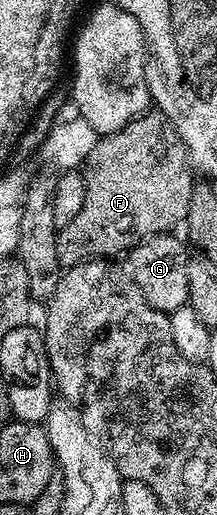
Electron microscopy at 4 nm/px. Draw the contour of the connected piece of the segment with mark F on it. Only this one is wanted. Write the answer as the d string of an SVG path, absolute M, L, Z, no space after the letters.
M148 109L142 115L138 115L136 119L130 119L121 129L102 136L97 141L97 145L93 145L87 162L81 168L81 174L85 181L85 202L81 204L81 210L78 211L77 217L73 217L73 221L69 221L69 225L58 228L58 235L56 237L57 261L59 262L60 268L63 269L74 267L77 263L82 263L96 257L115 257L111 255L117 254L118 251L120 253L126 253L132 247L136 247L137 244L143 242L144 239L148 239L151 235L161 235L170 232L172 229L175 229L178 223L180 226L186 220L187 214L189 213L189 197L193 193L197 182L196 176L193 174L191 158L187 152L185 141L181 141L177 129L173 129L169 117L162 115L158 109Z

